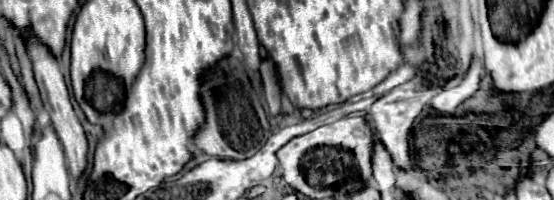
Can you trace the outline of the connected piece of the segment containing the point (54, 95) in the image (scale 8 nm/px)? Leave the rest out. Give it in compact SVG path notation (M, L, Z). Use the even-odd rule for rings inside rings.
M36 39L30 41L30 47L28 47L28 55L32 59L32 65L34 65L34 77L36 77L36 83L38 83L38 89L40 89L40 95L42 95L42 101L44 101L44 107L52 119L52 127L56 129L60 141L62 141L62 147L64 147L64 153L66 153L66 159L68 159L68 169L70 169L70 175L72 179L78 179L80 175L84 175L86 171L86 165L88 165L88 141L86 141L86 135L84 135L84 129L72 109L72 103L70 103L70 95L68 95L68 87L64 83L64 77L58 69L58 61L56 57L44 47L40 45Z

